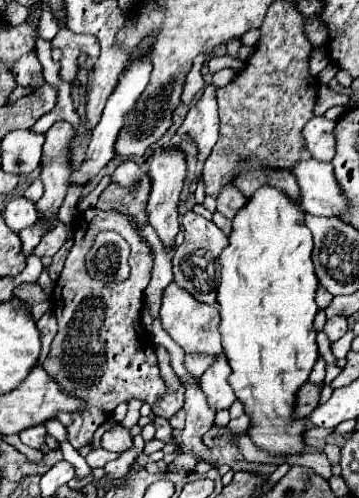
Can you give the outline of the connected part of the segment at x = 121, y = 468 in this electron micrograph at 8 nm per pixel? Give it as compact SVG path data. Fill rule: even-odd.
M136 435L136 437L134 437L134 445L132 445L128 451L124 451L116 461L110 461L110 463L104 465L106 477L110 477L110 481L112 481L112 479L114 479L114 481L120 481L120 479L128 473L130 463L142 453L142 449L144 449L144 439L142 439L142 435Z

